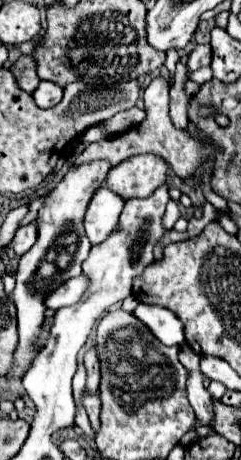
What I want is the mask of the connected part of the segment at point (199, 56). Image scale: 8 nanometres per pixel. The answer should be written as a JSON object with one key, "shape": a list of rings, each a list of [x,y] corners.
{"shape":[[[196,45],[194,51],[188,55],[188,69],[196,71],[198,67],[206,67],[212,61],[210,45]]]}

